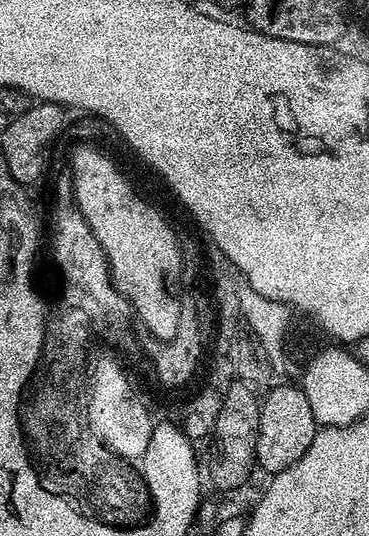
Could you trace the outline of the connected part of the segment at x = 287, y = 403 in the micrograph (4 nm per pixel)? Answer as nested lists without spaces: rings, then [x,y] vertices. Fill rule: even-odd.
[[[274,384],[269,393],[261,401],[259,415],[259,439],[257,440],[256,468],[266,475],[282,473],[287,467],[299,463],[303,459],[303,451],[311,447],[311,439],[315,439],[319,428],[315,415],[311,415],[311,407],[307,403],[307,395],[296,384]]]

